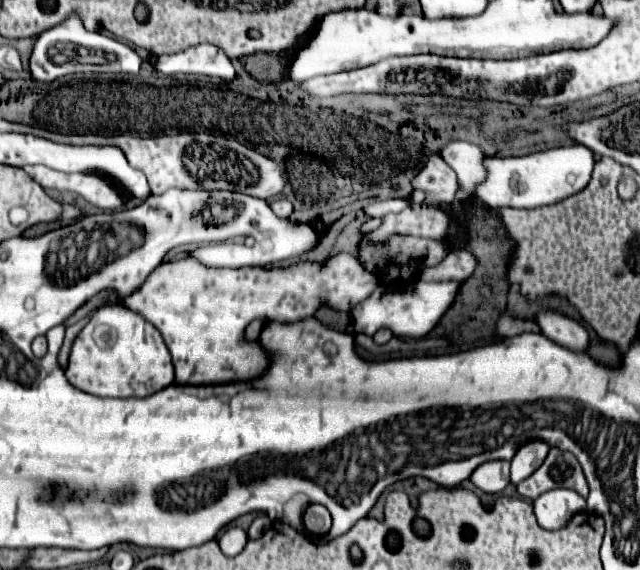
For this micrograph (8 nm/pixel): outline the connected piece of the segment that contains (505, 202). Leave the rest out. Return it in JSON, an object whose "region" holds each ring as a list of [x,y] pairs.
{"region":[[[585,146],[551,148],[527,156],[489,158],[485,162],[489,174],[487,180],[477,188],[477,198],[487,202],[491,208],[537,208],[555,204],[587,186],[593,164],[593,152]]]}

